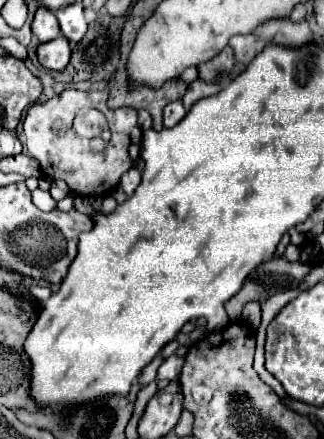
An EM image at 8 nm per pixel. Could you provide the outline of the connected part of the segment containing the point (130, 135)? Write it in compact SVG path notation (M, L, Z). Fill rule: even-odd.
M66 89L54 99L46 101L44 105L32 105L24 119L24 143L28 147L28 153L40 163L42 171L50 179L64 179L70 189L78 195L108 195L114 191L114 187L120 183L120 177L124 171L134 167L136 155L132 153L134 147L140 147L140 135L136 121L136 109L132 107L120 107L120 109L108 109L106 107L108 93L106 91L76 91ZM96 109L104 115L110 137L104 143L104 149L94 149L92 139L96 139L98 131L82 133L82 139L76 129L76 119L80 111Z

